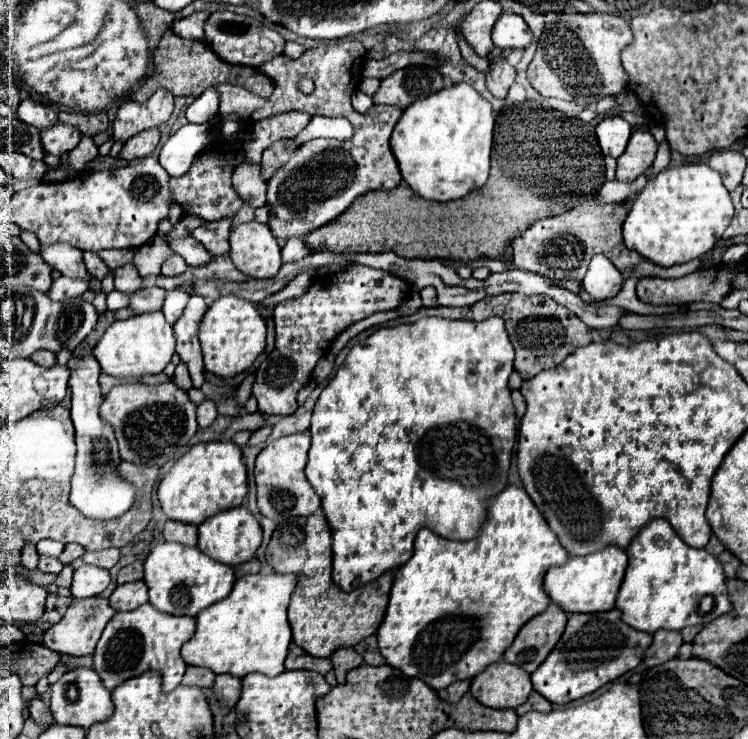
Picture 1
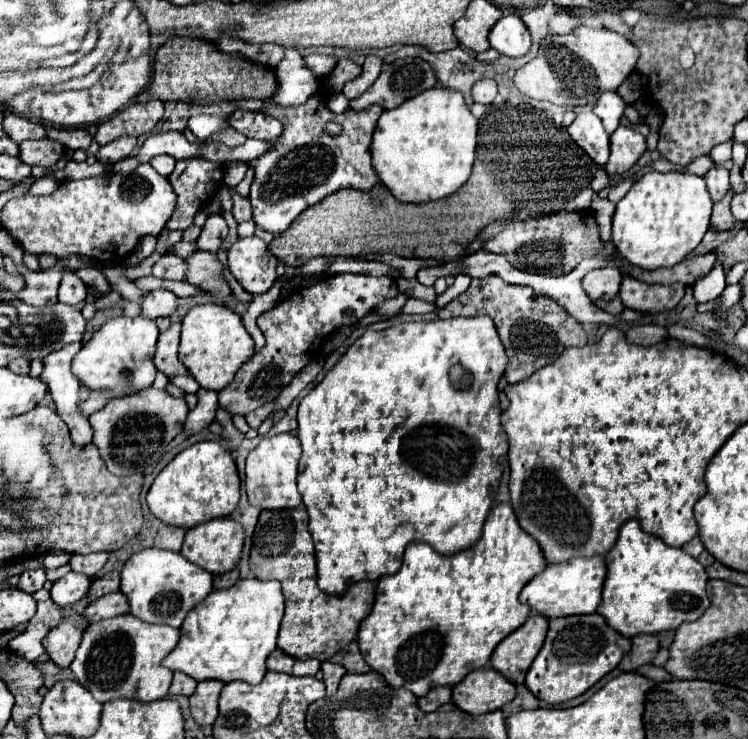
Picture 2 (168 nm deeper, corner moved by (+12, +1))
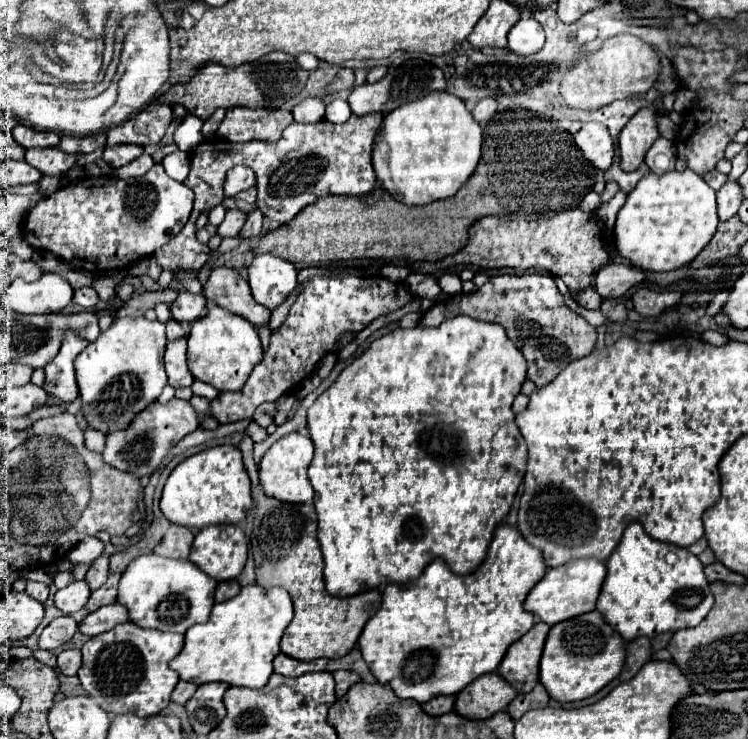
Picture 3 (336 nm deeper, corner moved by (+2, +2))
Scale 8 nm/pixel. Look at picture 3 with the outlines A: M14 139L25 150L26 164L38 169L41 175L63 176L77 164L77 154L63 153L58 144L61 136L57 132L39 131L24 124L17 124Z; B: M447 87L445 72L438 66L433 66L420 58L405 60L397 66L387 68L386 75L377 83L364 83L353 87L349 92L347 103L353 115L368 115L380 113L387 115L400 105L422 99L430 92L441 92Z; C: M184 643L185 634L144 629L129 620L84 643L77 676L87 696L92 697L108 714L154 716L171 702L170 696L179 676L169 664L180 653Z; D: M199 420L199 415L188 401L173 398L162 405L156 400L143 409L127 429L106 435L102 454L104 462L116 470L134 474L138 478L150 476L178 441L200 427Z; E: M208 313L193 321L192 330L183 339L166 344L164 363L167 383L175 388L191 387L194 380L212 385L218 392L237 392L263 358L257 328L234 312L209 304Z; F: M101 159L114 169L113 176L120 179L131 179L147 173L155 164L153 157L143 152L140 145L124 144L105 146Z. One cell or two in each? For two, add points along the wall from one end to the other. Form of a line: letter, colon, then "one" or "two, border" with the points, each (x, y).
A: two, border (56, 146), (34, 147), (25, 150)
B: one
C: one
D: one
E: two, border (186, 337), (186, 364), (194, 379)
F: two, border (143, 152), (132, 161), (114, 170)

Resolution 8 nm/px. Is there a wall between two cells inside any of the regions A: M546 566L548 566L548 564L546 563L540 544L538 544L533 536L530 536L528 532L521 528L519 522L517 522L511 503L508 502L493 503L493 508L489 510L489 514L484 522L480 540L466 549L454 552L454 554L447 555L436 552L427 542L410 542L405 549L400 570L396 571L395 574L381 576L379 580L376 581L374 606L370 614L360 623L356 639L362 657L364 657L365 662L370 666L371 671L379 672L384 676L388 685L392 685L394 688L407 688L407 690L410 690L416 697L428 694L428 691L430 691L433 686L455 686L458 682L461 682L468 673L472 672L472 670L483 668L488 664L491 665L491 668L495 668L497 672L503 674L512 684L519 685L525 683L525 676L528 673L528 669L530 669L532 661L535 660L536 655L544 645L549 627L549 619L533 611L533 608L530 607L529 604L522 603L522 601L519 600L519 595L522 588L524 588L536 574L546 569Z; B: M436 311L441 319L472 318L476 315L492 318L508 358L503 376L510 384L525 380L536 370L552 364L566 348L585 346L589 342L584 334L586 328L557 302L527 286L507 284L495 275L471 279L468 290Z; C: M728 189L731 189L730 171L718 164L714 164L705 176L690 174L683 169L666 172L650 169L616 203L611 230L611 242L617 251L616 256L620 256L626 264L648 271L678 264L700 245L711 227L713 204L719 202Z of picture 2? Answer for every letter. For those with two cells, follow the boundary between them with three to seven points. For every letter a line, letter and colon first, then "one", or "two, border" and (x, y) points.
A: two, border (533, 611), (519, 626), (495, 646), (488, 663)
B: one
C: two, border (703, 176), (707, 192), (714, 203)

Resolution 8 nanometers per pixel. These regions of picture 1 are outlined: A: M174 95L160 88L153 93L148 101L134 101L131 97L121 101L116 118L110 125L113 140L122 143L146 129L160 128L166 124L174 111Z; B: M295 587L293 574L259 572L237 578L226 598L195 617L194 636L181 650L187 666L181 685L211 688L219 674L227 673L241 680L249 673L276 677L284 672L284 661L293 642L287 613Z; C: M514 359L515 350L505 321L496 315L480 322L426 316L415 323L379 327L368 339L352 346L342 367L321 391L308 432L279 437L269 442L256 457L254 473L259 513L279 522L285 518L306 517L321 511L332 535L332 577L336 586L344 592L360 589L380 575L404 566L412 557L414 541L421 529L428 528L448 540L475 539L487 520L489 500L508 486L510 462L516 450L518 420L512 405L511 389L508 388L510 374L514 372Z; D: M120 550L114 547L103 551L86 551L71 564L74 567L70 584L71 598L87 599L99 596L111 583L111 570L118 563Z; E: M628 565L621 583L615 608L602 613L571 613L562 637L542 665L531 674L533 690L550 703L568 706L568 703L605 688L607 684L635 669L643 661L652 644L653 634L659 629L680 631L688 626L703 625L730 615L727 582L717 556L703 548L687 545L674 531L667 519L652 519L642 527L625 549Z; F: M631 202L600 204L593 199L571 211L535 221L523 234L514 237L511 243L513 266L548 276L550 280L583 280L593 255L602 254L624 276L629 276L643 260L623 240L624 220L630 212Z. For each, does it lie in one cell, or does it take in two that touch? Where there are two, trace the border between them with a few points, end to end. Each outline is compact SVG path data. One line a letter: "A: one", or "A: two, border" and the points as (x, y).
A: one
B: two, border (187, 666), (203, 666), (216, 674)
C: two, border (308, 432), (310, 446), (304, 473), (309, 485), (320, 499), (320, 510)
D: two, border (75, 569), (87, 563), (101, 566), (108, 570)
E: two, border (614, 608), (620, 611), (620, 617), (626, 623), (637, 630), (643, 630), (652, 635)
F: one

